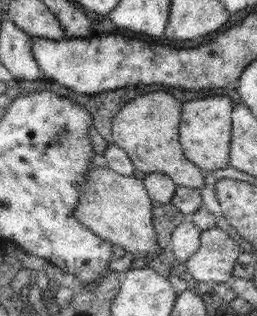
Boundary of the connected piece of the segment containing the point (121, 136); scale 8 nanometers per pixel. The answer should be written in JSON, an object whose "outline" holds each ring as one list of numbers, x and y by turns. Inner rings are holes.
{"outline":[[151,92,137,96,125,108,121,108,112,121,112,142,125,150,135,166,144,173,163,173,177,186,202,189,205,186,205,171,193,164,185,155,179,143,179,122,181,122,181,102,167,92]]}

